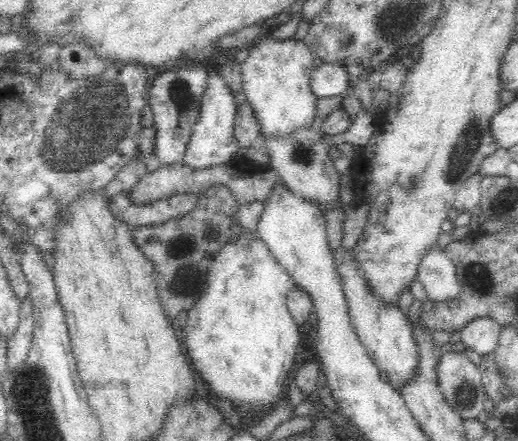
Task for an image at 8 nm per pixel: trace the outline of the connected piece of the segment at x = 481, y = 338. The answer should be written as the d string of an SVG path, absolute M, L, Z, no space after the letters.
M478 318L461 330L460 345L472 348L476 354L493 354L498 346L501 326L490 318Z

